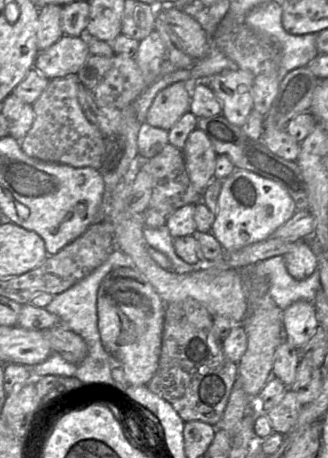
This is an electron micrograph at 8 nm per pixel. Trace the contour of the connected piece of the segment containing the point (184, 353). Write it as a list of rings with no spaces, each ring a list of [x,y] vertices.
[[[185,299],[182,301],[166,303],[162,336],[162,348],[160,353],[159,364],[154,376],[147,384],[148,389],[160,396],[161,398],[168,401],[185,422],[198,420],[215,426],[218,425],[218,422],[221,420],[223,416],[224,410],[228,403],[228,399],[237,380],[237,377],[238,364],[232,362],[225,356],[222,349],[222,342],[215,336],[213,329],[213,316],[209,313],[209,311],[200,302],[194,299]]]

